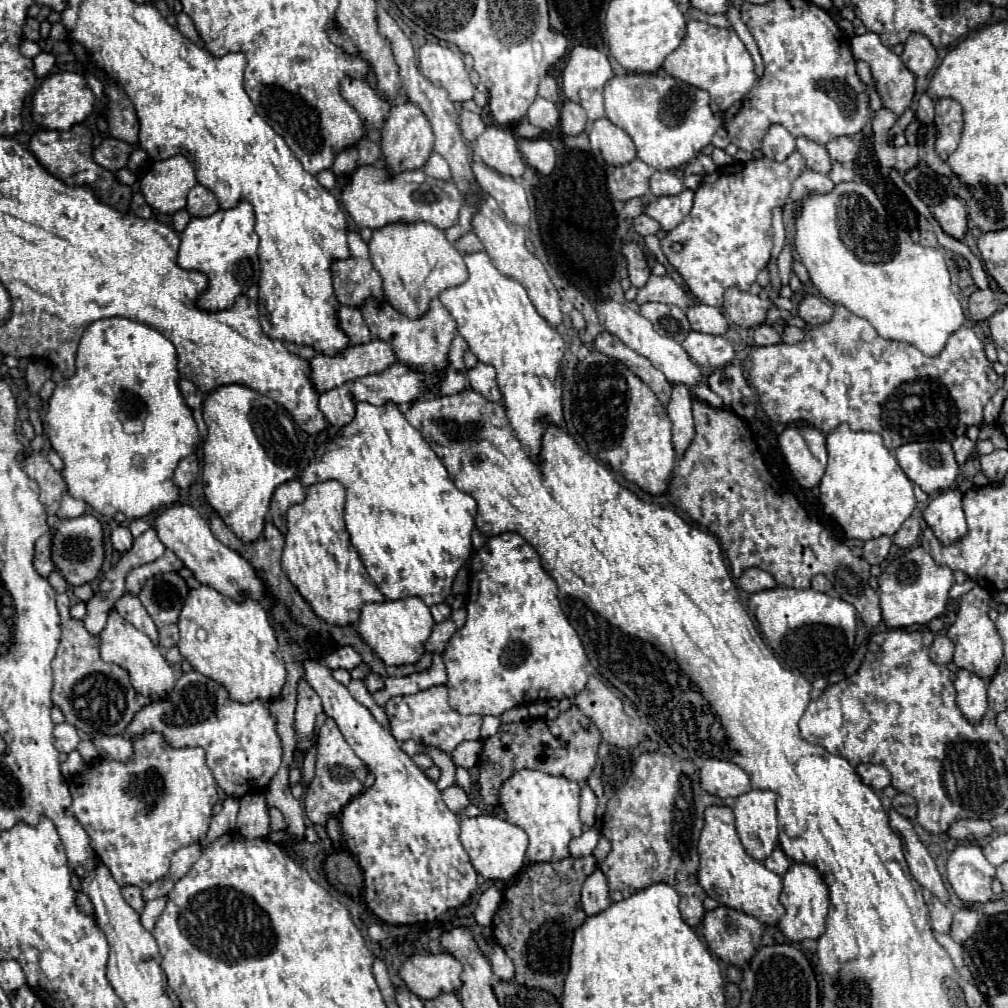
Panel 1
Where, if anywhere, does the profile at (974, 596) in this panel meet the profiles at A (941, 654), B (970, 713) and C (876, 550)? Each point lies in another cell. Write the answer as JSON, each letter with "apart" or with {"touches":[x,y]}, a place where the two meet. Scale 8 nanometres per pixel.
{"A":{"touches":[952,643]},"B":{"touches":[974,673]},"C":"apart"}

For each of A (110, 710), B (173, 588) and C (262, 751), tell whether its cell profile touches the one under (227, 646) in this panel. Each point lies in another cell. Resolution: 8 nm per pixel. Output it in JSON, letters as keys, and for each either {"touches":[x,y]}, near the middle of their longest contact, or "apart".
{"A":"apart","B":{"touches":[178,617]},"C":{"touches":[225,689]}}

